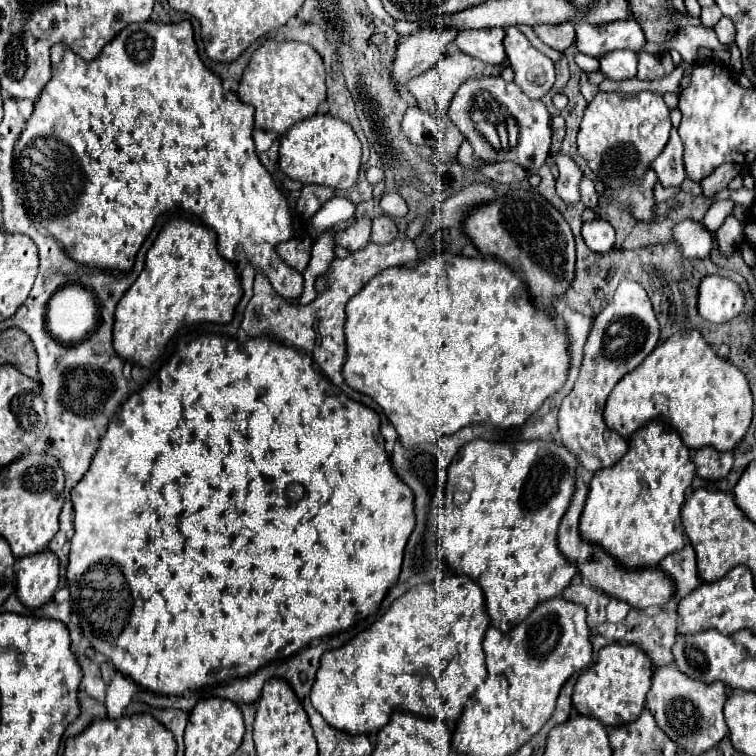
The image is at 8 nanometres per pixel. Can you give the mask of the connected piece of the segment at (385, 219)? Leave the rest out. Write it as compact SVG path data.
M388 215L374 219L374 223L372 223L372 241L374 243L378 243L378 245L392 243L396 237L398 237L398 227Z

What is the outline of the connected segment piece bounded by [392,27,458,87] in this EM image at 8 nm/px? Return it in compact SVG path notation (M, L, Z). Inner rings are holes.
M432 27L400 39L392 65L394 83L402 87L410 77L416 77L436 65L448 53L448 45L456 39L456 35L458 31L454 29Z

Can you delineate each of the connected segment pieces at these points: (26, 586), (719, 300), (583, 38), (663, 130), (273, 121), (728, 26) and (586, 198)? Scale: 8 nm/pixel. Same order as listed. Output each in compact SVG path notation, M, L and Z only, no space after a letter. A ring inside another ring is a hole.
M42 551L16 559L16 597L22 605L34 609L48 603L58 587L60 561L52 551Z
M704 275L698 285L698 315L710 323L726 323L744 309L742 287L722 275Z
M624 19L614 23L578 23L576 25L576 47L580 53L600 57L614 49L630 49L634 53L642 51L646 45L646 35L636 19Z
M600 91L584 111L578 131L578 153L602 179L604 187L616 189L644 175L650 163L662 153L670 129L670 111L664 105L662 95L650 91L636 95Z
M266 41L260 45L242 73L238 97L254 107L256 129L282 135L294 123L316 115L318 105L326 99L326 71L320 55L306 43Z
M722 17L722 19L714 25L714 31L716 31L718 41L720 41L722 45L732 45L732 43L734 43L734 39L732 39L734 27L732 27L732 21L730 21L728 17Z
M584 175L582 179L580 179L580 203L584 203L586 207L590 207L590 209L594 209L596 211L596 205L598 205L598 193L596 193L596 187L594 187L594 183Z

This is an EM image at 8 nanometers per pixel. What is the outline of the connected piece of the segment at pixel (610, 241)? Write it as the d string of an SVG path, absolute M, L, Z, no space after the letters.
M596 217L594 221L586 221L582 225L582 237L594 253L604 255L604 253L614 249L614 229L604 219Z

